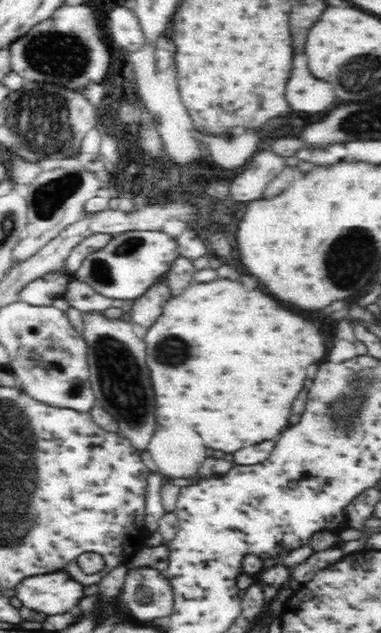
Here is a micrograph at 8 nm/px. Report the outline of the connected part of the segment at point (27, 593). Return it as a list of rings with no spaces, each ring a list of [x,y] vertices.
[[[64,571],[28,577],[16,586],[16,598],[24,608],[56,616],[71,613],[83,598],[84,587]]]

